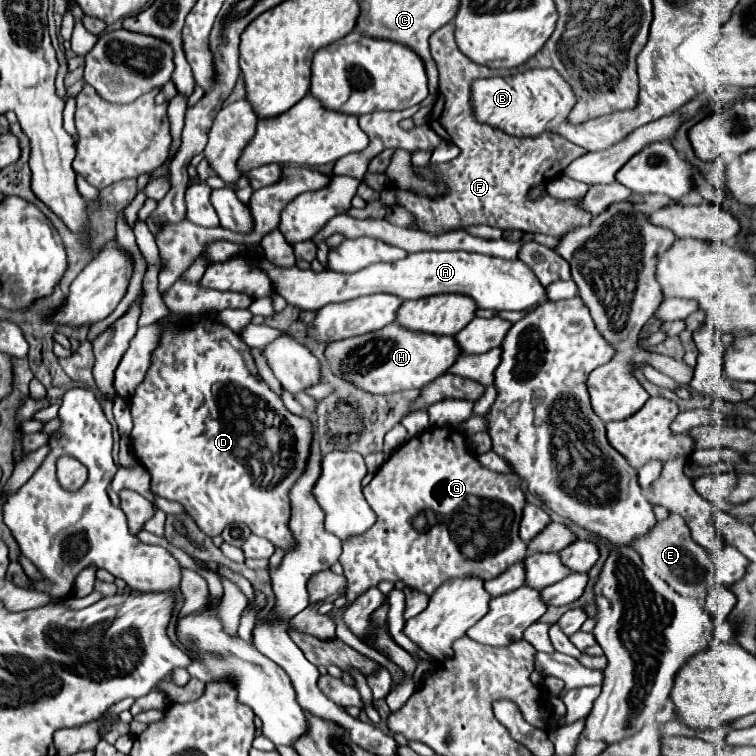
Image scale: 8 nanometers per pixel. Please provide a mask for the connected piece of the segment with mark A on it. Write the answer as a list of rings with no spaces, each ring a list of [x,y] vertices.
[[[415,252],[397,262],[371,264],[355,274],[339,274],[333,270],[315,274],[313,270],[299,270],[297,266],[277,268],[267,260],[259,266],[269,274],[277,294],[281,294],[289,304],[311,312],[329,302],[343,302],[369,294],[393,294],[403,300],[419,300],[435,294],[465,294],[471,296],[479,308],[527,310],[545,294],[537,276],[525,268],[521,260],[503,260],[473,252]]]

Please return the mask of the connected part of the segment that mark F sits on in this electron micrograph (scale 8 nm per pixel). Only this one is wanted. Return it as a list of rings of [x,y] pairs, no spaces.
[[[445,24],[431,36],[431,54],[439,66],[439,98],[435,104],[435,112],[429,120],[429,126],[445,140],[449,138],[453,144],[461,148],[461,154],[447,164],[433,164],[431,170],[415,168],[417,174],[429,180],[443,180],[449,186],[449,194],[441,198],[421,198],[413,192],[399,190],[397,200],[409,212],[415,214],[417,230],[425,230],[431,234],[441,234],[445,230],[465,228],[471,224],[487,224],[497,226],[501,230],[521,230],[521,232],[537,232],[563,238],[567,232],[579,226],[589,226],[591,216],[575,208],[577,202],[557,200],[545,194],[537,202],[527,200],[527,192],[531,186],[545,184],[549,178],[559,176],[577,156],[583,156],[585,150],[567,142],[561,136],[551,132],[543,132],[537,138],[515,138],[505,132],[499,132],[493,126],[481,124],[473,116],[471,104],[471,84],[477,78],[489,76],[509,76],[509,70],[493,70],[489,66],[473,64],[473,60],[465,58],[463,52],[455,44],[453,24]]]

